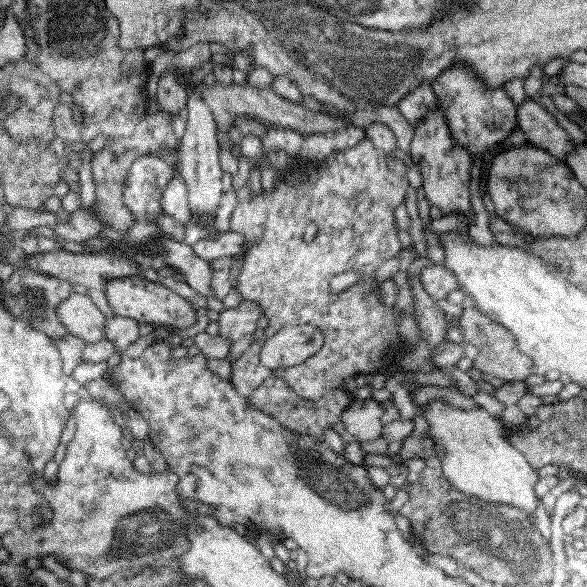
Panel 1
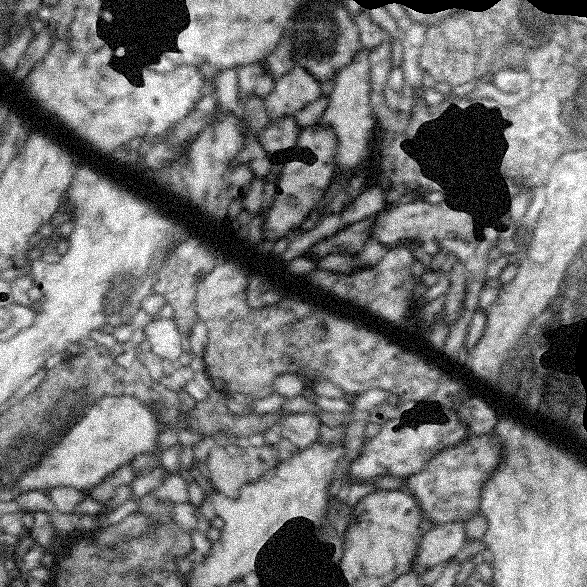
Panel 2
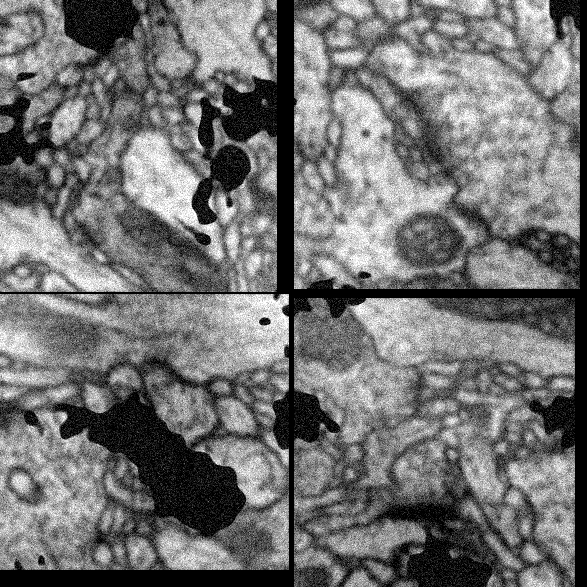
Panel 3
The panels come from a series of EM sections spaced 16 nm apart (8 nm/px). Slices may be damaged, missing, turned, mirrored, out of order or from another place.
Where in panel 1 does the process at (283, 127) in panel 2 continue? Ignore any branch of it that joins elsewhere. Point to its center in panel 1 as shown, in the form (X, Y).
(123, 331)

